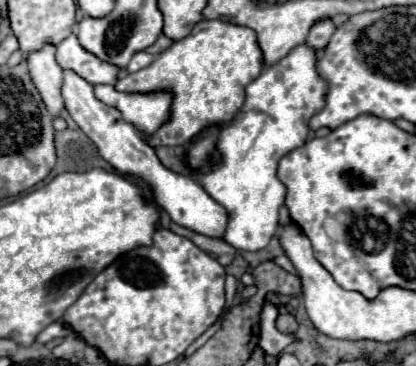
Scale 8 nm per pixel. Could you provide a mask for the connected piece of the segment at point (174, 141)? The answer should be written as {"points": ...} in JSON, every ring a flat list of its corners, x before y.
{"points":[[200,20,186,38,172,42,172,46,160,52,150,66,120,78,116,88,124,92,172,90,174,102,170,120,148,138,148,144,178,146,190,142,208,126,222,126,228,122,228,118,236,114,236,106,244,102,244,86,258,78,262,68,264,54,252,28,226,20]]}

